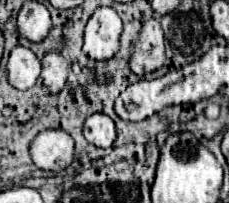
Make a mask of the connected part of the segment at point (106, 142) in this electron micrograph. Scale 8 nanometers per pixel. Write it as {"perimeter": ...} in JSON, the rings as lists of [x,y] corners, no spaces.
{"perimeter":[[[92,114],[84,122],[84,138],[100,148],[110,148],[116,140],[116,128],[110,116],[106,114]]]}

